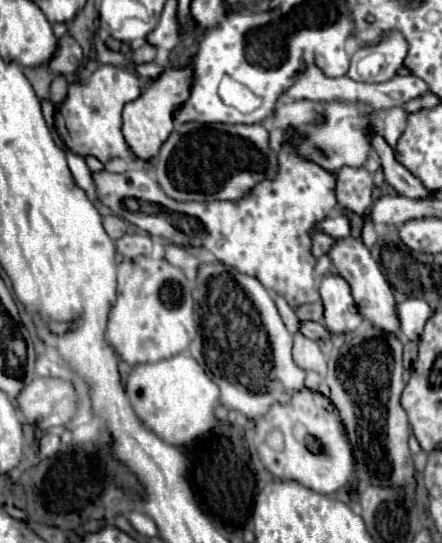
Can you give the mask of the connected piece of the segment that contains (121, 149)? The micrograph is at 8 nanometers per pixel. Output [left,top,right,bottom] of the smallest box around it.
[55,64,143,162]

